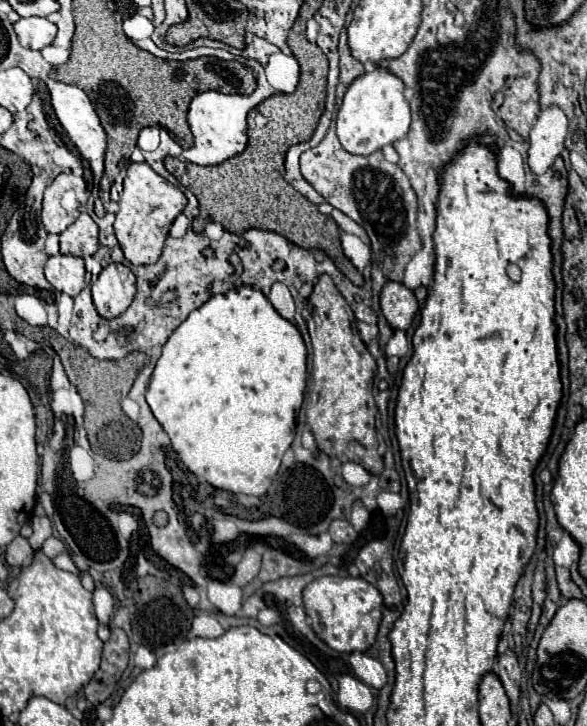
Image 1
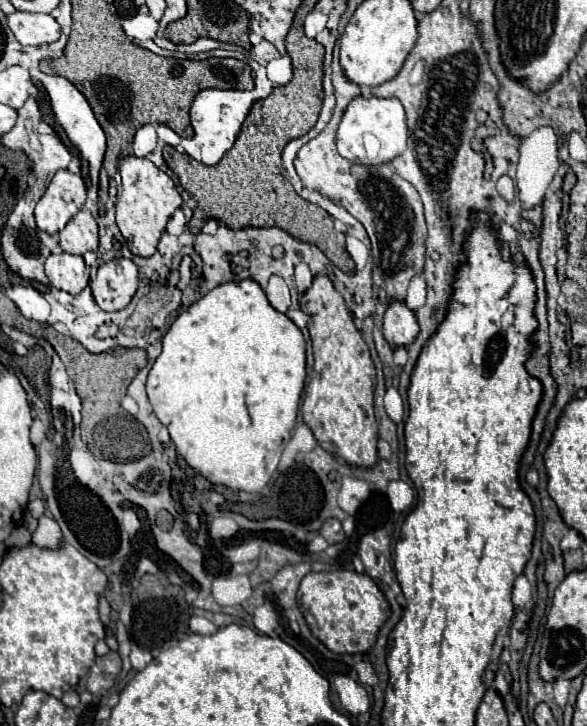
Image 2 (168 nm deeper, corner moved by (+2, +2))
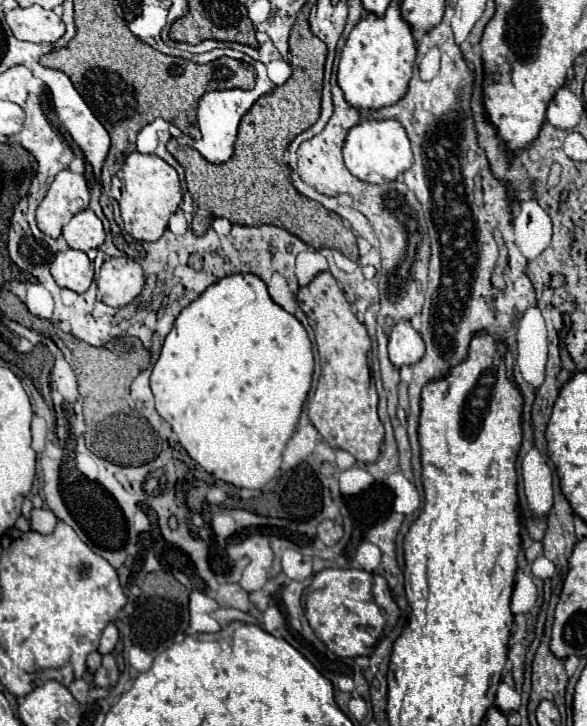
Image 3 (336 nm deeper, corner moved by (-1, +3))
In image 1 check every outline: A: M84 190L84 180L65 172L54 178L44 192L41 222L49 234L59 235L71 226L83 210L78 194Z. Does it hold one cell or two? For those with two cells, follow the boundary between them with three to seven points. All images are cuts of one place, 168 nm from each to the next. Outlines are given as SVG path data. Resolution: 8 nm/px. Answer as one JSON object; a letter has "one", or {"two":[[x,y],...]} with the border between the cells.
{"A":"one"}

